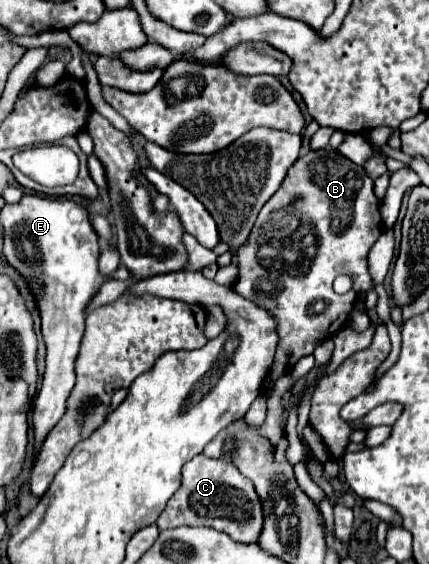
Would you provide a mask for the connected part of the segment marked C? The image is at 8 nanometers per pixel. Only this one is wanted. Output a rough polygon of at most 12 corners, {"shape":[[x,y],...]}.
{"shape":[[199,454],[157,526],[257,544],[263,506],[229,458]]}

